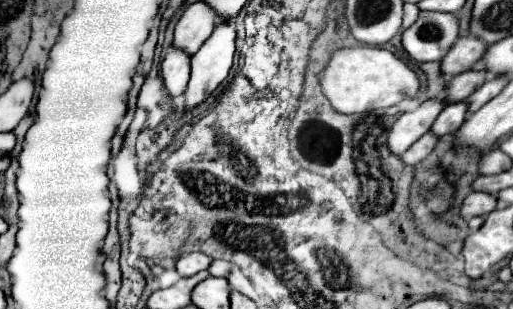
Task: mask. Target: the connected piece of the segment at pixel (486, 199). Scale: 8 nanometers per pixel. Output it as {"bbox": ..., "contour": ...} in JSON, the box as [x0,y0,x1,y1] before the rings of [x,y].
{"bbox":[461,191,497,219],"contour":[[[473,191],[473,193],[469,193],[467,199],[463,201],[461,215],[463,215],[465,219],[475,217],[475,215],[487,215],[487,213],[491,213],[495,207],[497,207],[495,195],[489,195],[489,193],[483,193],[483,191]]]}

